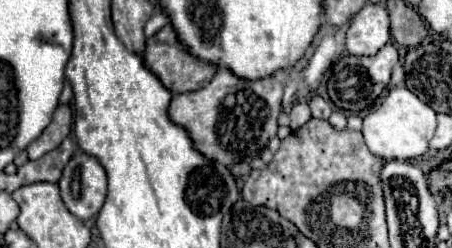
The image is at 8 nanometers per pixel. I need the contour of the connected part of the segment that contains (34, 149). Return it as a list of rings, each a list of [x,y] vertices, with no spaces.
[[[59,106],[53,114],[51,124],[43,130],[43,134],[31,142],[27,146],[27,156],[29,160],[39,160],[43,154],[47,154],[49,150],[55,150],[71,132],[71,124],[73,124],[73,114],[69,106]]]

